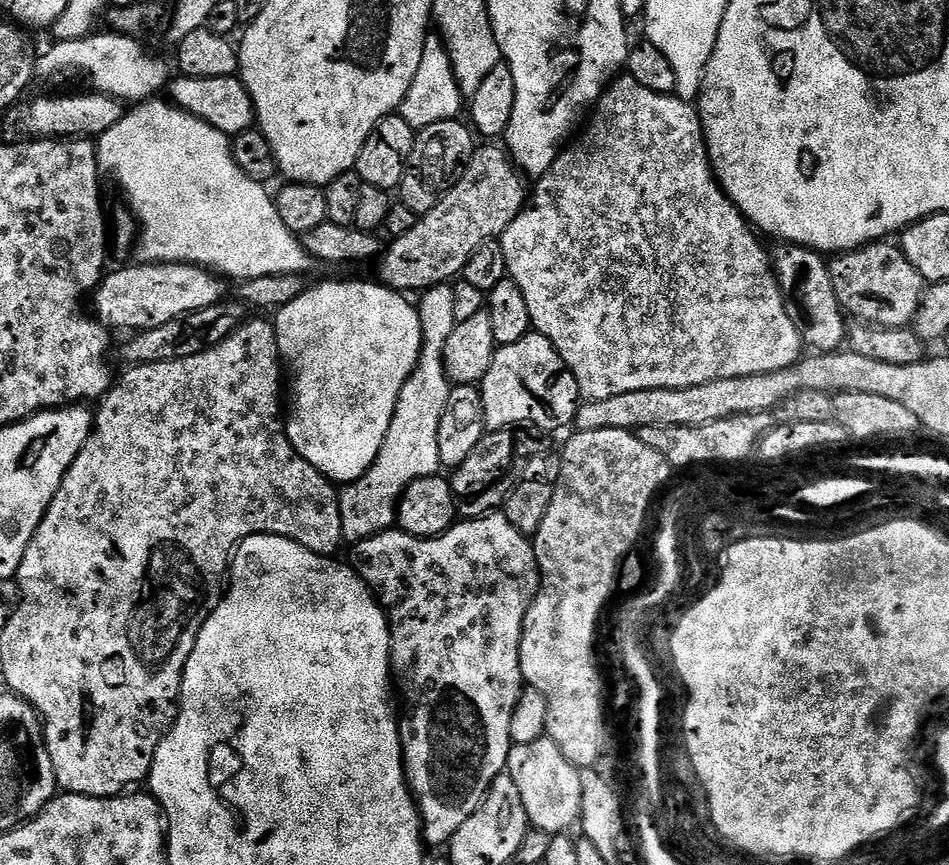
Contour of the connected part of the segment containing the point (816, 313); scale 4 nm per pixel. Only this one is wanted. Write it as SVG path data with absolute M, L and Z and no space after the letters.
M780 242L775 246L777 248L773 247L770 252L772 269L776 271L776 281L782 290L782 298L786 302L786 314L790 314L790 318L799 328L803 343L807 347L809 344L812 347L809 349L820 354L843 349L846 344L846 323L844 324L846 313L838 302L838 294L834 294L834 282L830 278L828 269L829 261L816 249L803 248L800 244Z

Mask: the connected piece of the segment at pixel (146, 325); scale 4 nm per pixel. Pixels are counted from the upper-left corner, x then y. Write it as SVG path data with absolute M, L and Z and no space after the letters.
M135 263L129 268L116 268L113 272L111 269L96 287L94 312L109 329L132 328L128 330L133 333L145 332L182 314L206 310L206 306L225 299L225 281L217 273L198 264Z

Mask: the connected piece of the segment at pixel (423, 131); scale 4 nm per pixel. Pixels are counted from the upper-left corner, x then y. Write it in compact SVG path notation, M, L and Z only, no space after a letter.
M460 118L446 122L434 122L434 126L419 129L414 142L414 150L410 150L410 162L406 166L406 174L398 189L399 203L406 205L417 218L434 210L436 203L455 186L456 180L464 173L464 168L470 162L472 153L476 151L478 144L477 141L472 141L472 136L474 137L473 129Z

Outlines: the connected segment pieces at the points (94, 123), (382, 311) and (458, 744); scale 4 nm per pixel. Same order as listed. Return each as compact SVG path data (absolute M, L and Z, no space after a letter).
M95 90L73 96L40 96L29 104L17 103L8 109L8 128L16 138L99 138L124 117L125 101Z
M328 280L325 284L314 285L313 288L312 285L305 287L304 291L298 293L294 298L294 302L290 302L285 308L281 308L275 313L274 323L280 358L286 369L287 379L288 376L292 379L292 413L289 416L287 413L286 416L288 437L294 450L298 450L298 454L302 454L302 458L306 458L306 462L310 462L310 466L317 468L323 476L327 476L337 485L343 486L352 483L372 465L386 438L386 430L390 428L398 402L398 394L402 392L402 386L408 381L409 374L420 356L420 345L424 343L424 328L420 324L417 305L413 301L411 304L408 300L411 299L405 293L398 292L395 288L389 288L379 282L367 284L364 280Z
M503 510L494 512L487 512L484 516L475 518L464 518L459 522L453 523L452 527L440 536L429 536L421 538L418 536L411 536L409 532L403 530L389 530L380 532L376 536L371 536L365 540L360 540L351 549L352 560L350 559L351 567L356 569L361 580L372 589L372 595L380 601L381 605L389 606L392 604L392 612L390 608L390 627L392 629L392 655L390 657L390 680L394 685L394 692L400 695L400 708L398 704L398 723L400 726L400 750L404 760L404 782L407 785L408 791L412 795L412 801L416 804L417 811L420 812L420 822L422 825L422 835L425 845L432 846L432 844L440 844L440 846L447 846L454 838L454 834L458 834L458 829L462 827L462 822L466 822L466 818L470 818L470 814L474 814L474 810L480 804L480 795L488 791L489 784L501 775L508 767L508 752L513 748L513 742L510 738L510 714L516 705L516 698L522 691L522 677L520 675L520 639L522 638L522 630L524 629L524 619L528 613L528 605L530 603L530 592L524 589L524 579L528 576L528 568L530 572L530 565L533 563L534 556L530 551L529 537L524 536L518 530L514 530L514 526L510 526L510 518L506 518Z

